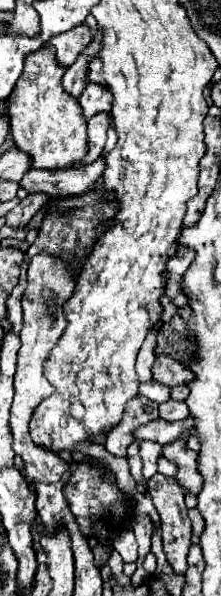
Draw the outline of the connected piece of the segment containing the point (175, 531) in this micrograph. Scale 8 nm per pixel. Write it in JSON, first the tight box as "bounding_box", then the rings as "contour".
{"bounding_box":[148,474,192,574],"contour":[[[154,474],[148,480],[148,494],[152,496],[152,502],[160,514],[160,526],[162,526],[162,540],[164,540],[164,552],[168,544],[168,562],[174,568],[176,574],[186,572],[186,556],[192,526],[188,518],[188,508],[184,504],[184,490],[178,486],[174,478],[166,478],[162,474]]]}

